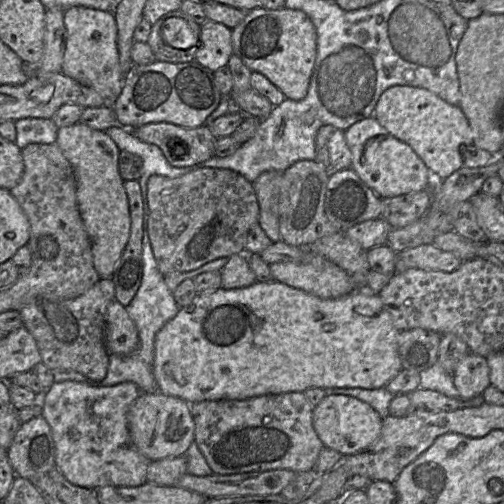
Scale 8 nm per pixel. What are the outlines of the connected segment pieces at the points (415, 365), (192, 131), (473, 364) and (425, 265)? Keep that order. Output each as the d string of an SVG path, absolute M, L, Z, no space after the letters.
M422 328L400 331L398 354L403 369L424 371L438 362L441 334Z
M158 122L132 131L141 141L159 147L168 163L176 168L194 166L214 156L216 137L210 127L184 128Z
M469 352L452 373L453 383L463 401L482 395L490 386L490 369L486 358Z
M424 244L396 254L396 272L402 272L411 268L452 272L463 263L453 253L443 251L434 244Z

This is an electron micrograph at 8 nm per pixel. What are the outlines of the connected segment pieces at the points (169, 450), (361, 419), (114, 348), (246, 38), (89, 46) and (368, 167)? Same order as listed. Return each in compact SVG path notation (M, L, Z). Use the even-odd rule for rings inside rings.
M161 392L141 393L127 414L129 434L135 449L150 461L183 456L195 440L191 406Z
M326 395L313 410L314 430L326 448L343 456L357 454L373 445L381 434L383 419L369 404L348 395Z
M113 300L107 307L105 344L109 354L129 356L139 347L135 323L126 308Z
M256 8L247 12L243 21L232 29L232 49L252 71L259 72L272 82L287 99L302 100L308 92L317 54L317 34L309 16L301 10Z
M81 6L64 10L65 51L62 72L77 81L97 91L104 99L104 105L113 106L124 86L125 72L121 70L117 48L117 25L113 12L102 11Z
M374 116L345 130L346 143L352 153L351 167L358 177L381 199L430 190L433 177L414 150L389 133Z

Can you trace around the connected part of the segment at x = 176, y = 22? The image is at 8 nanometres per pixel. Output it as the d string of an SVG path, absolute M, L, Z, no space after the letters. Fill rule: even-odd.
M179 9L167 13L167 19L161 27L161 38L176 49L198 48L200 31L201 26Z

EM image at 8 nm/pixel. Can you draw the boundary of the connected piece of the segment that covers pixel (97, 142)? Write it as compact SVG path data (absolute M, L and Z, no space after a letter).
M81 122L58 128L55 142L73 167L78 209L91 240L94 268L100 278L111 278L130 234L130 214L124 180L118 169L120 150L105 131Z

